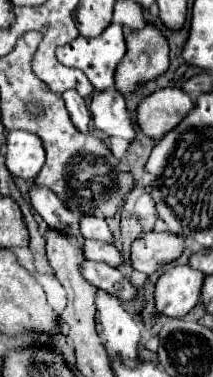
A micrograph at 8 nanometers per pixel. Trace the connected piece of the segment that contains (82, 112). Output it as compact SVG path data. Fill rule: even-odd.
M75 90L63 92L63 100L67 104L67 112L69 112L71 122L75 124L75 128L79 132L87 132L87 124L91 120L91 114L89 114L89 108L87 108L85 100L79 94L75 94Z

